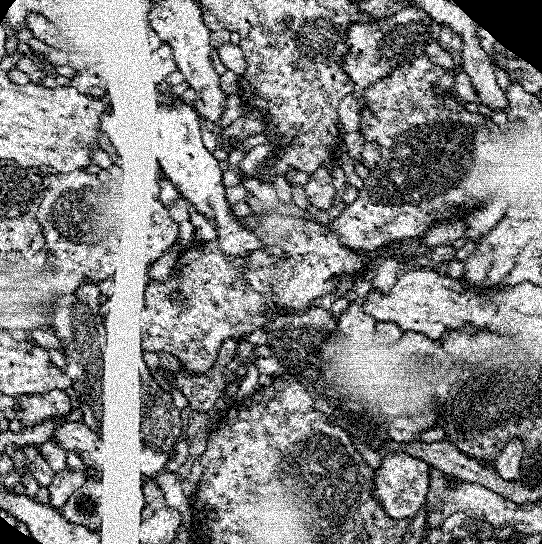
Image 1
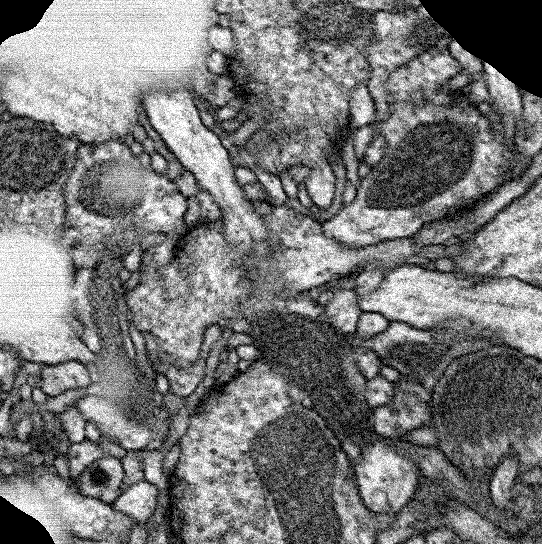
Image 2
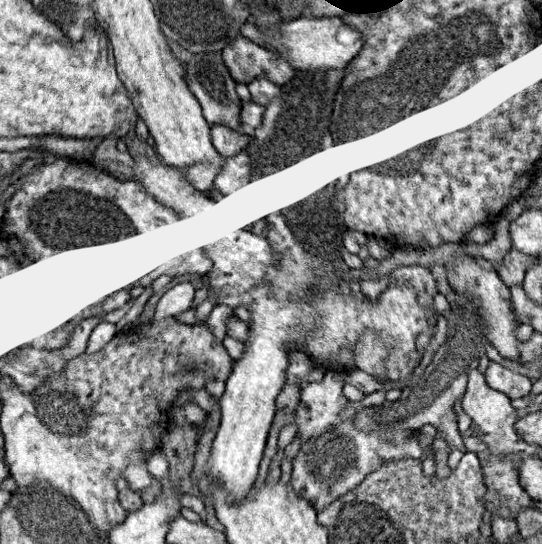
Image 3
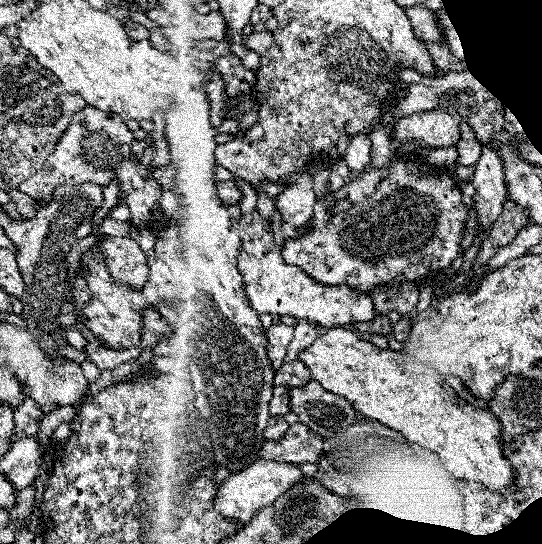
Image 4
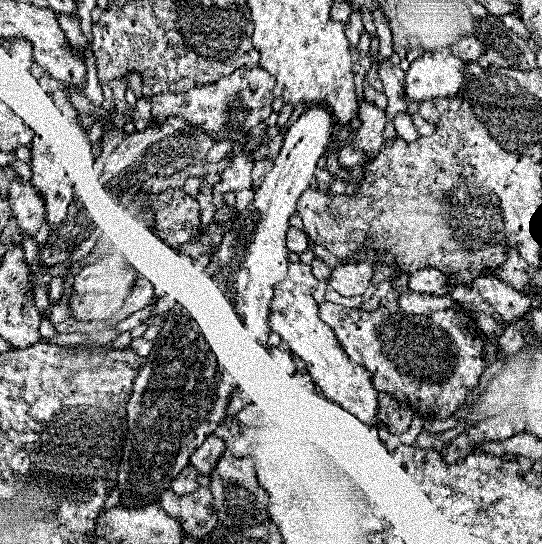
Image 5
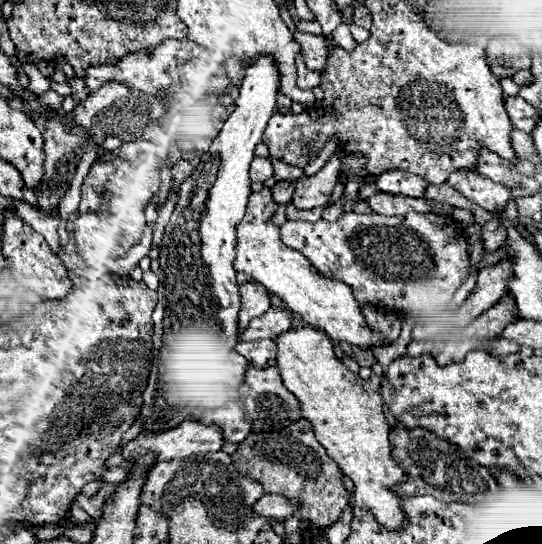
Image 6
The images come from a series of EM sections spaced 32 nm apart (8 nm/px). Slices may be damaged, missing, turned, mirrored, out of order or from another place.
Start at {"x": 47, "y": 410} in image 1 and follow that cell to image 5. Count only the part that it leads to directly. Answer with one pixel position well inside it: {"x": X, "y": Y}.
{"x": 28, "y": 204}

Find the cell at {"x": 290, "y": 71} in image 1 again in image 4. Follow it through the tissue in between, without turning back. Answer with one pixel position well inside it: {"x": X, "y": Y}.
{"x": 337, "y": 35}

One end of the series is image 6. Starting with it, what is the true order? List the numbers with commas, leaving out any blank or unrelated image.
6, 5, 4, 3, 2, 1

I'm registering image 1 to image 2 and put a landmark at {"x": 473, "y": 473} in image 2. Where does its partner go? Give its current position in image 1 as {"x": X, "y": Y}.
{"x": 482, "y": 453}

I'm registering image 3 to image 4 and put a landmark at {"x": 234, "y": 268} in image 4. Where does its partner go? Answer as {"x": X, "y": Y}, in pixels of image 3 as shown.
{"x": 268, "y": 276}

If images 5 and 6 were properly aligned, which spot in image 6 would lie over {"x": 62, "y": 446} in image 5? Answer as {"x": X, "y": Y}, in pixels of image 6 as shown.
{"x": 92, "y": 381}

